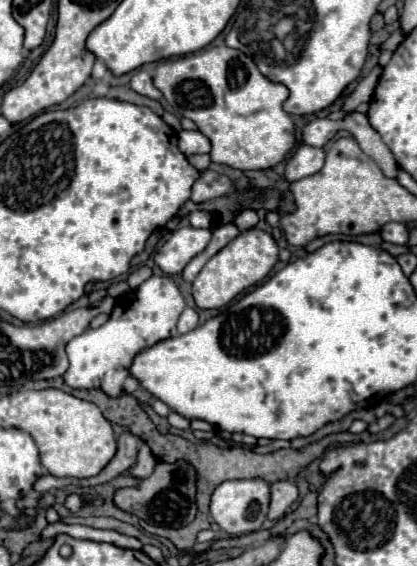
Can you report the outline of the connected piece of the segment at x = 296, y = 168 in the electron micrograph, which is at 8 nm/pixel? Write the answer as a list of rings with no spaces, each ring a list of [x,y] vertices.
[[[300,144],[294,150],[292,158],[288,160],[284,176],[290,182],[292,180],[300,180],[300,178],[316,174],[322,166],[324,166],[324,150],[308,146],[308,144]]]

